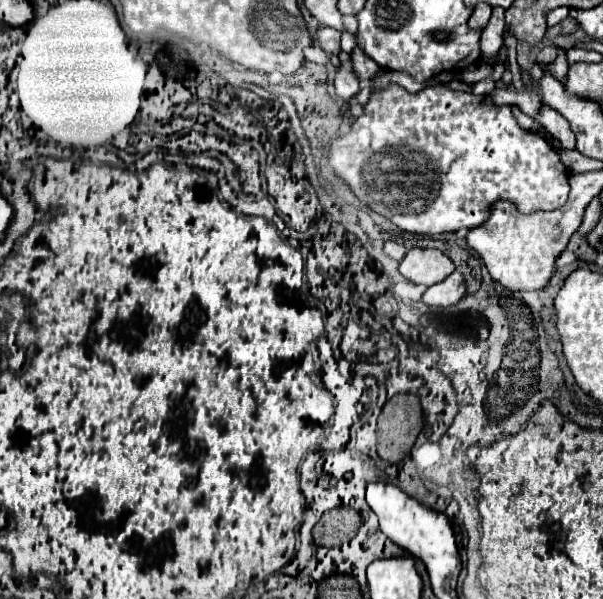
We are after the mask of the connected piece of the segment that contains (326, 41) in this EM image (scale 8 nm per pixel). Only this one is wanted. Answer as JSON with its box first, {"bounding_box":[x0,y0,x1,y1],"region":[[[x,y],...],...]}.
{"bounding_box":[316,26,340,58],"region":[[[322,26],[322,28],[318,28],[316,38],[318,38],[318,42],[326,54],[330,54],[332,58],[338,56],[338,52],[340,52],[340,32],[338,30]]]}

